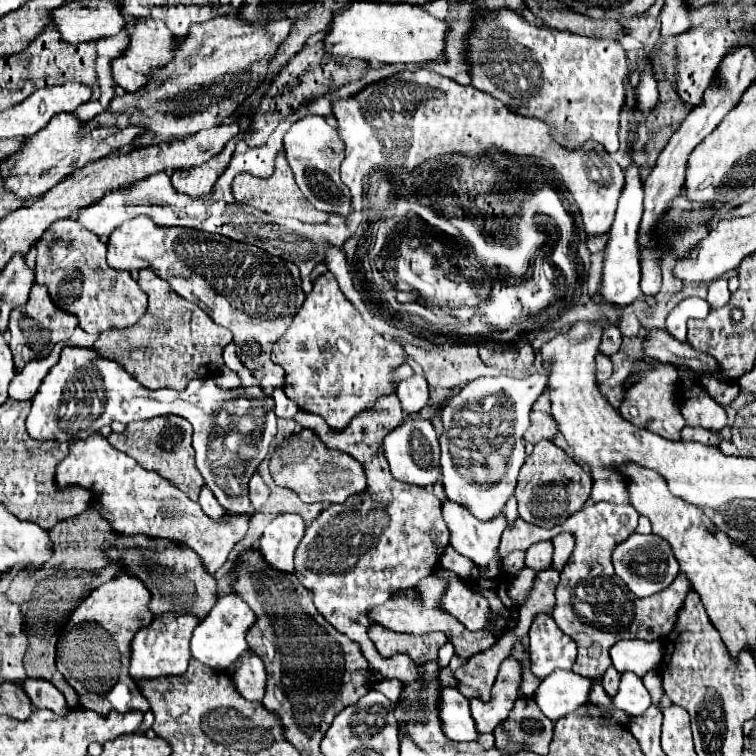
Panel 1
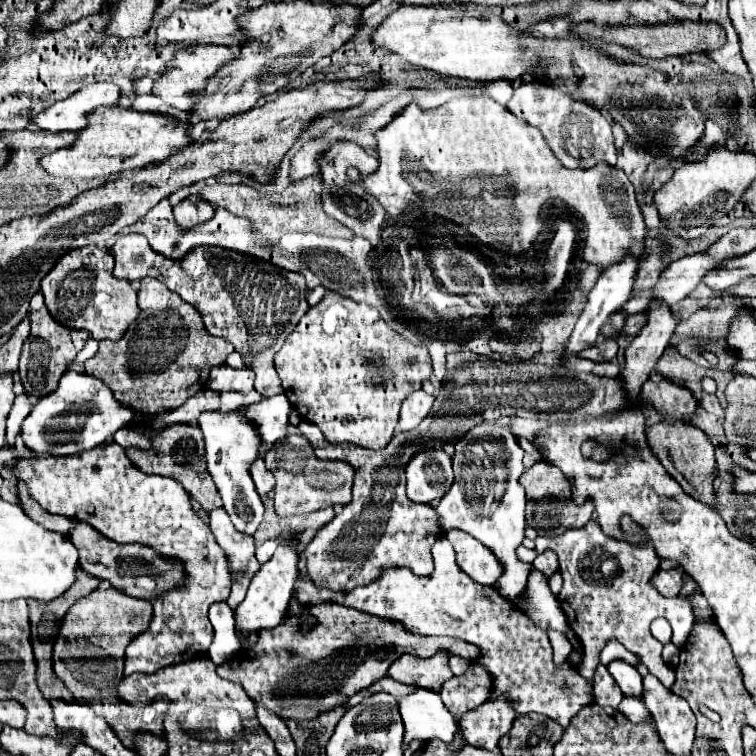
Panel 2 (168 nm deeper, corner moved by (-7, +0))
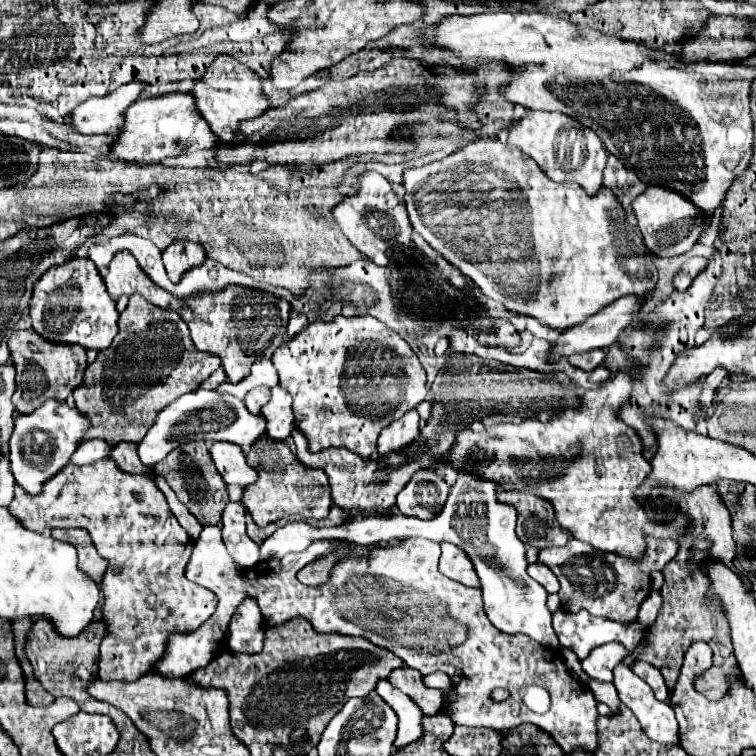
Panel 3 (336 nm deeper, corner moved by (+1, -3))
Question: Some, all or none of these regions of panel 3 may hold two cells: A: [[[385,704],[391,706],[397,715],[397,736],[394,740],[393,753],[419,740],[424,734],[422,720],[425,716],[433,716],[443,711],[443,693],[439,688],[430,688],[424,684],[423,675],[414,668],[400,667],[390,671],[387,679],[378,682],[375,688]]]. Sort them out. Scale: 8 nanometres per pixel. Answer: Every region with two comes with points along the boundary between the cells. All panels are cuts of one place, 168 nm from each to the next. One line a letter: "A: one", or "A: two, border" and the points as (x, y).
A: two, border (386, 679), (409, 696), (425, 715)

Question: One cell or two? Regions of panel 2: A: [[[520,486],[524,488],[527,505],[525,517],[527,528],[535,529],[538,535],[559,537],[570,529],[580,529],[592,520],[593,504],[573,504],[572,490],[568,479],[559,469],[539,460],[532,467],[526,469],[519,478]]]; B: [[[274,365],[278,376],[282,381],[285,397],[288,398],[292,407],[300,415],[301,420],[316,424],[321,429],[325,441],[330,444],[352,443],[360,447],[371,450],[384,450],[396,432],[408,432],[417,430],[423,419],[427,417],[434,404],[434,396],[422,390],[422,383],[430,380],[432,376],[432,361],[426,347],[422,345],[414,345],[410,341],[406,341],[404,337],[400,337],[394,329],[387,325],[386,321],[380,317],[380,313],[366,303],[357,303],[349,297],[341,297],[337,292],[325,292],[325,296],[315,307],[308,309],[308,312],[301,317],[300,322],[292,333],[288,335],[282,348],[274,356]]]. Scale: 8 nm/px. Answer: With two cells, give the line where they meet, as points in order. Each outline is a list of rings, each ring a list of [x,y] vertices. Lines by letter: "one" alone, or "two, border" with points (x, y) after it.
A: one
B: two, border (421, 389), (419, 388), (412, 392), (402, 402), (396, 422), (396, 431)

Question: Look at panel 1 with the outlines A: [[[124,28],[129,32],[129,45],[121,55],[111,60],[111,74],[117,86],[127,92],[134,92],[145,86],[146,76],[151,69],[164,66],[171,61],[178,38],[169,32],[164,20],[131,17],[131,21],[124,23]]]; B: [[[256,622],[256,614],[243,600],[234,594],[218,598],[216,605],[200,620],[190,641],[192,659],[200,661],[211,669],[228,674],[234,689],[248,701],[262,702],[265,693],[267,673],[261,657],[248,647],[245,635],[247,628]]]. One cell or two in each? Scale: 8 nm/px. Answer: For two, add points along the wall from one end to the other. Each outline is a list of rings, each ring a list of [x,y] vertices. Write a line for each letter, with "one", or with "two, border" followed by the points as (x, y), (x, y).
A: one
B: two, border (247, 645), (225, 668), (226, 671)

